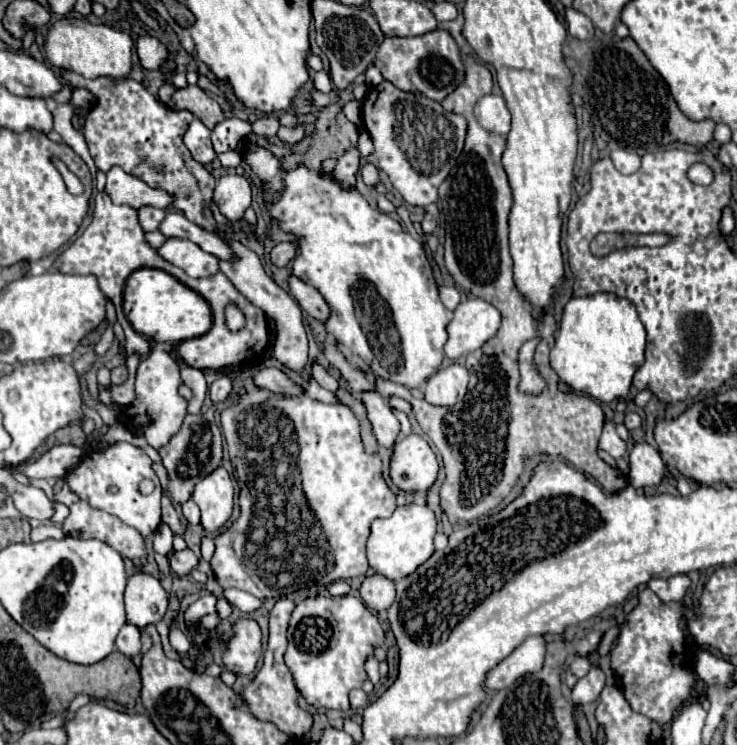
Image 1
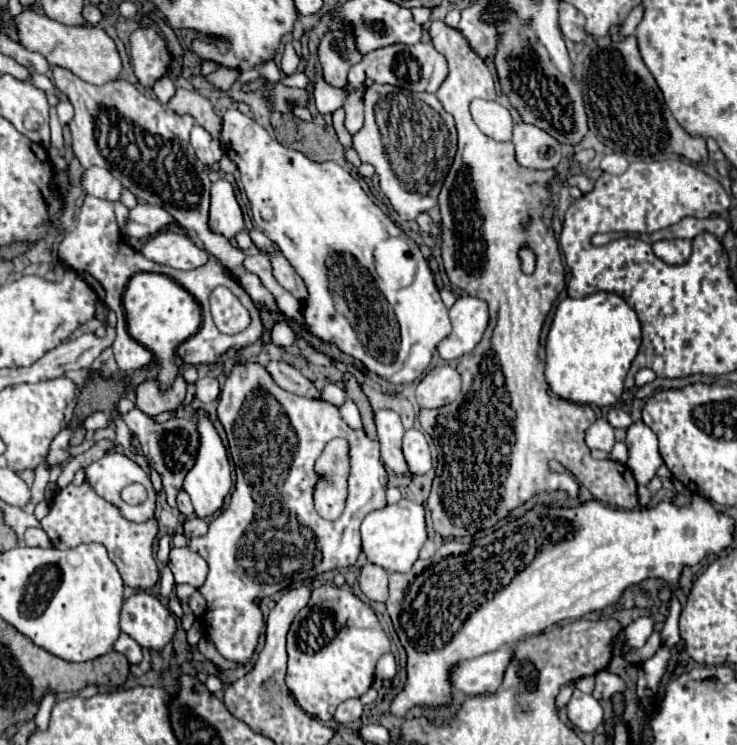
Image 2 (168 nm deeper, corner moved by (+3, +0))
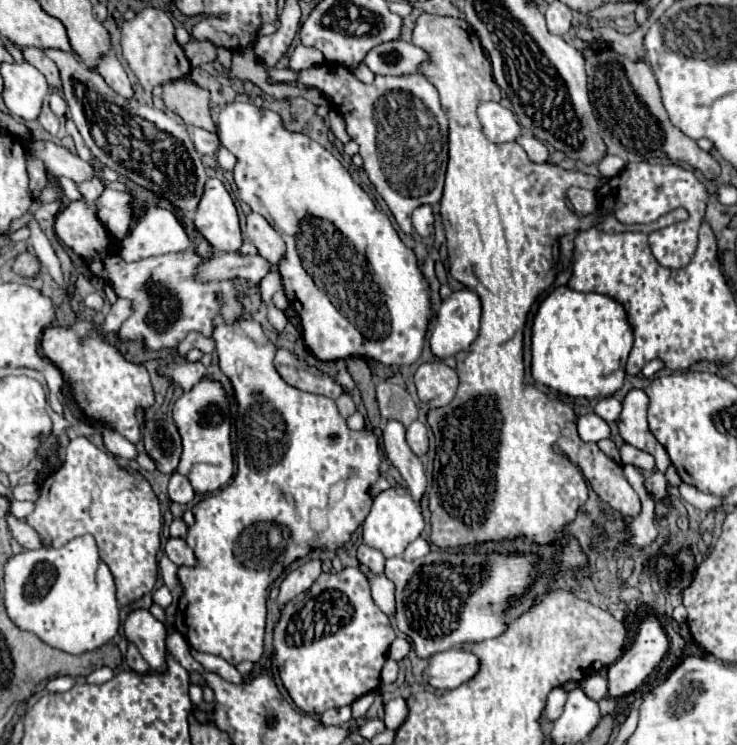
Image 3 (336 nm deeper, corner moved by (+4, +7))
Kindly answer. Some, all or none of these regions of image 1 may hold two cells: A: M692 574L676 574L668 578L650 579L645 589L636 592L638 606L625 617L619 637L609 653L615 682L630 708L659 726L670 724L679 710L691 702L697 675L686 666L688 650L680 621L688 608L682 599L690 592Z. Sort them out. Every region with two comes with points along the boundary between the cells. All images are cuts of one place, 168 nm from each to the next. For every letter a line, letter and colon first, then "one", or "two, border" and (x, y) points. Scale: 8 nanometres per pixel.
A: two, border (646, 586), (665, 602), (681, 601)

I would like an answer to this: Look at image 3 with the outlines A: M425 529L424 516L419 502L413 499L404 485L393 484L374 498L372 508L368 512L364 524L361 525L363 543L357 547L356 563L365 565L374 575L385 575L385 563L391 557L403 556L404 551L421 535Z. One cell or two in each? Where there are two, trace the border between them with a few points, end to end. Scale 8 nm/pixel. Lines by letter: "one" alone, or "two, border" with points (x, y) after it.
A: two, border (362, 543), (379, 550), (386, 559)

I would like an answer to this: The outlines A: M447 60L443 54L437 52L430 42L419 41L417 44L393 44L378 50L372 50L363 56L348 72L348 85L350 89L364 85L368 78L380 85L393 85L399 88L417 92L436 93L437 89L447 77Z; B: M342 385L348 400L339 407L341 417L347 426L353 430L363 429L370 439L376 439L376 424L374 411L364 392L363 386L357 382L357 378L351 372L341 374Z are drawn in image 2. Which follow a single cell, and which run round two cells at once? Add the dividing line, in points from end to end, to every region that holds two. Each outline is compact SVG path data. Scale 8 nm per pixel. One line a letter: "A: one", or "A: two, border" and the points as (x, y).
A: one
B: two, border (348, 399), (358, 409), (362, 428)

